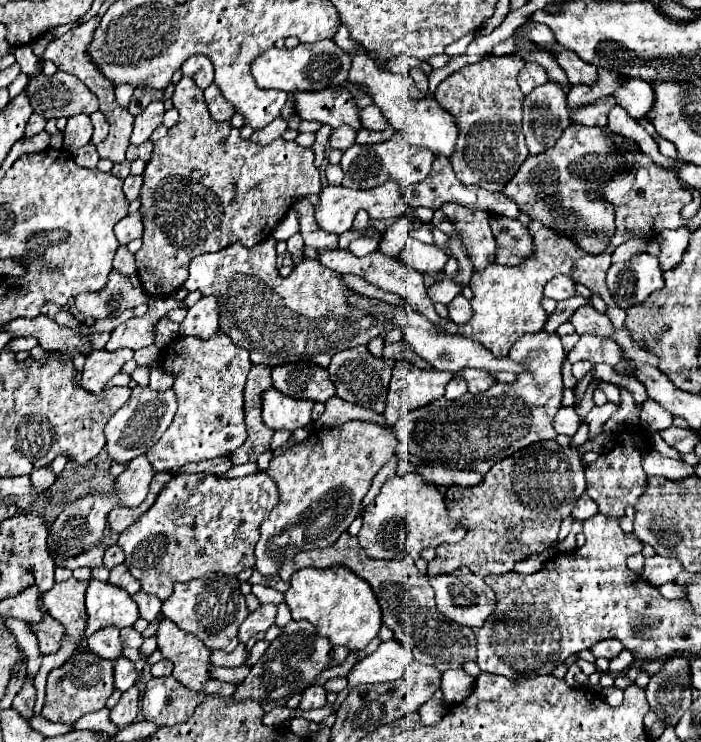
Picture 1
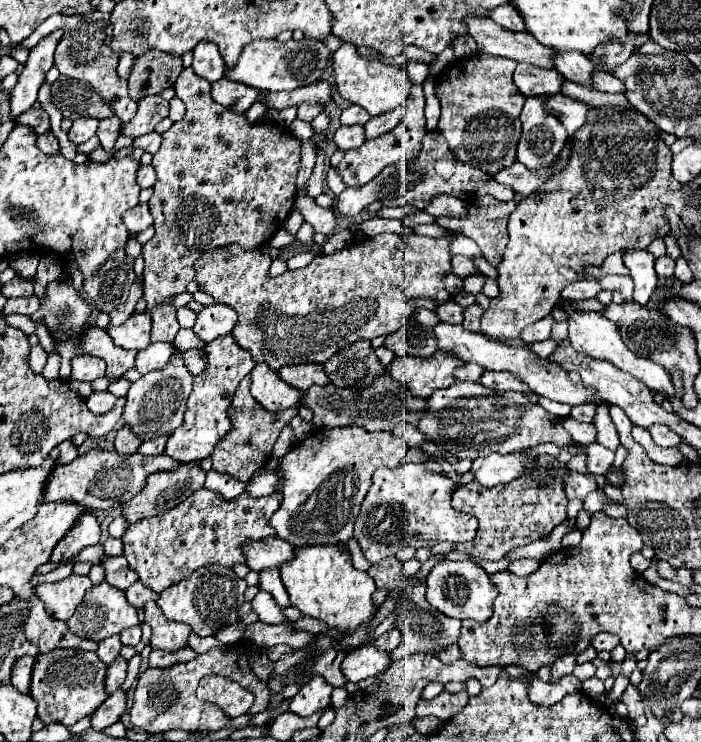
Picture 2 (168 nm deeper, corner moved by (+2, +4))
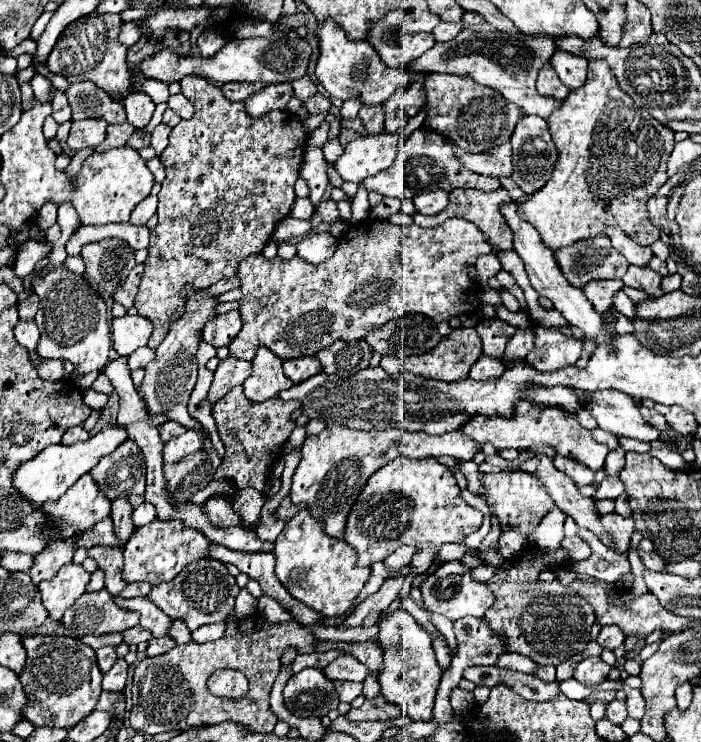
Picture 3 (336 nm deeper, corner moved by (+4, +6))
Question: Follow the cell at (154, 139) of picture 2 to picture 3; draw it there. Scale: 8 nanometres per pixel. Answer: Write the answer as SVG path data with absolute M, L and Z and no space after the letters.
M160 123L160 125L152 131L152 141L150 141L150 145L154 147L156 155L160 155L160 153L168 147L170 131L172 131L172 127L168 127L168 125L164 125L164 123Z

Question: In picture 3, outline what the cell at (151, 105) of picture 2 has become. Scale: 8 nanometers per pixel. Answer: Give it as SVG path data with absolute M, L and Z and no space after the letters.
M130 93L130 97L126 97L122 103L128 115L128 123L132 123L136 129L142 129L148 125L156 107L146 93Z

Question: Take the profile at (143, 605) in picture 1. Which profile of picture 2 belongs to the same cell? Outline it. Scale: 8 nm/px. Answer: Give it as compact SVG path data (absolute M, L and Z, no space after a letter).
M136 581L134 585L128 587L126 599L128 599L128 603L132 603L134 607L140 607L140 609L142 609L148 601L156 601L158 595L156 595L152 589L146 589L140 581Z

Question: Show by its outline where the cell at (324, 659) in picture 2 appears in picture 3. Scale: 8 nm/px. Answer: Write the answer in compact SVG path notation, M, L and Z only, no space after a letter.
M342 681L342 683L336 683L336 691L340 695L340 701L344 703L352 703L358 695L362 695L362 683L352 683L352 681Z

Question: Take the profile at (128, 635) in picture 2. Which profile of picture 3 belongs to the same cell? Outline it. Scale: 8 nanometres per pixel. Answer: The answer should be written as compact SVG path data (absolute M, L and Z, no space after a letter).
M140 625L124 631L124 643L128 643L128 645L138 645L142 641L148 641L150 637L152 637L152 633L148 633L146 629L142 629Z

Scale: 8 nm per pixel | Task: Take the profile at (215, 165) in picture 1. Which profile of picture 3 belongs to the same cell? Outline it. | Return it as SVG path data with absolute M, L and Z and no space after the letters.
M184 77L180 81L182 85L182 93L184 97L194 105L196 113L190 121L180 121L174 129L172 129L172 135L170 135L170 145L164 149L164 153L160 155L160 161L162 165L166 167L166 179L162 181L162 191L158 193L158 225L150 231L150 247L148 247L148 259L146 259L146 269L144 269L144 275L142 275L142 283L140 283L140 291L136 295L136 303L134 307L138 309L138 313L146 319L150 319L154 323L154 333L148 341L148 347L156 349L160 345L160 341L164 339L164 335L168 333L168 323L172 317L176 317L182 309L182 289L184 285L196 285L198 289L206 289L214 283L218 283L220 279L226 279L226 277L236 277L236 269L240 265L240 261L244 257L250 257L250 255L256 255L256 253L262 253L264 245L270 241L276 225L290 213L290 207L296 199L296 193L294 193L294 183L296 179L300 177L300 163L302 163L302 155L304 155L304 149L308 145L308 133L302 125L302 121L298 119L298 115L294 113L288 113L288 111L272 111L268 113L266 117L262 119L254 119L246 113L244 109L244 103L234 103L234 101L228 101L222 93L222 89L202 77Z

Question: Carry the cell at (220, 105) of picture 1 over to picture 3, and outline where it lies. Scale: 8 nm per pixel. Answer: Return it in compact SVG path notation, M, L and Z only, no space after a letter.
M228 83L228 85L222 85L222 91L230 101L244 101L244 97L252 95L262 87L264 83Z

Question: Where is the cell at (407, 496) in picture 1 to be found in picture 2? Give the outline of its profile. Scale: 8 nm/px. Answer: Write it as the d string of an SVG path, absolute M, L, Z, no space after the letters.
M402 463L396 469L378 469L372 477L372 487L362 503L356 519L354 535L364 557L378 563L404 545L434 547L442 541L470 541L476 535L478 521L468 513L460 513L450 505L454 481L442 473L426 471L422 465Z

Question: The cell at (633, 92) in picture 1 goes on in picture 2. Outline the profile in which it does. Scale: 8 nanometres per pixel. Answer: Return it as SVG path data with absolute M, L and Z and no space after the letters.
M594 69L592 81L594 81L594 87L598 91L604 91L604 93L626 93L626 85L622 81L618 81L614 75L606 73L606 71Z

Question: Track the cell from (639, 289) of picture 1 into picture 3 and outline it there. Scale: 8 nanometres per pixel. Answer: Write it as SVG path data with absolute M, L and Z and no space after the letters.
M608 227L608 229L606 229L606 235L610 237L612 247L618 249L618 251L628 259L628 263L646 267L648 261L652 259L652 249L650 249L650 247L642 247L642 245L638 245L632 237L628 237L626 233L622 233L622 229Z

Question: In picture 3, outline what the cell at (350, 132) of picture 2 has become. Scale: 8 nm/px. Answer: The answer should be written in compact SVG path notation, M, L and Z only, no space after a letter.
M362 105L358 117L364 121L366 131L376 135L384 127L384 107L382 105Z

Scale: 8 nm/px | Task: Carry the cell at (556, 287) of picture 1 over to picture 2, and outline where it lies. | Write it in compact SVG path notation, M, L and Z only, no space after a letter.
M576 281L570 283L568 287L562 289L562 299L590 299L594 297L598 291L602 291L602 287L596 281Z

